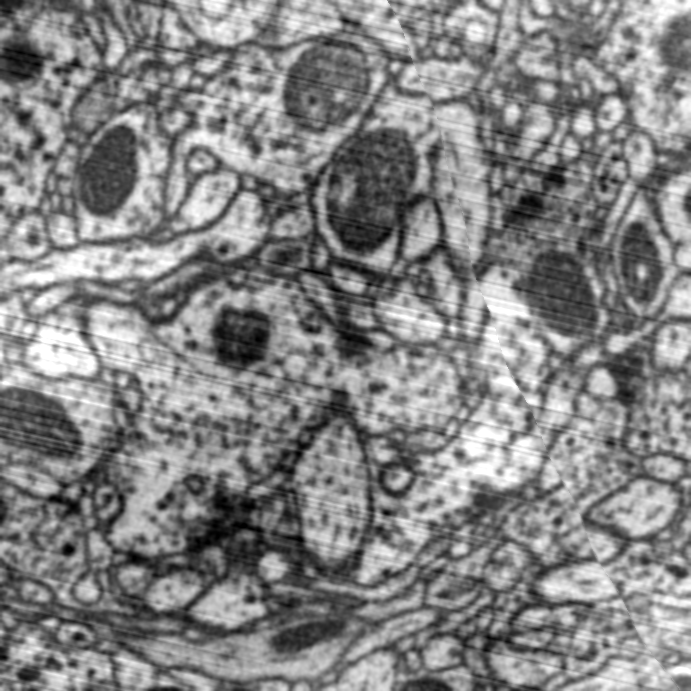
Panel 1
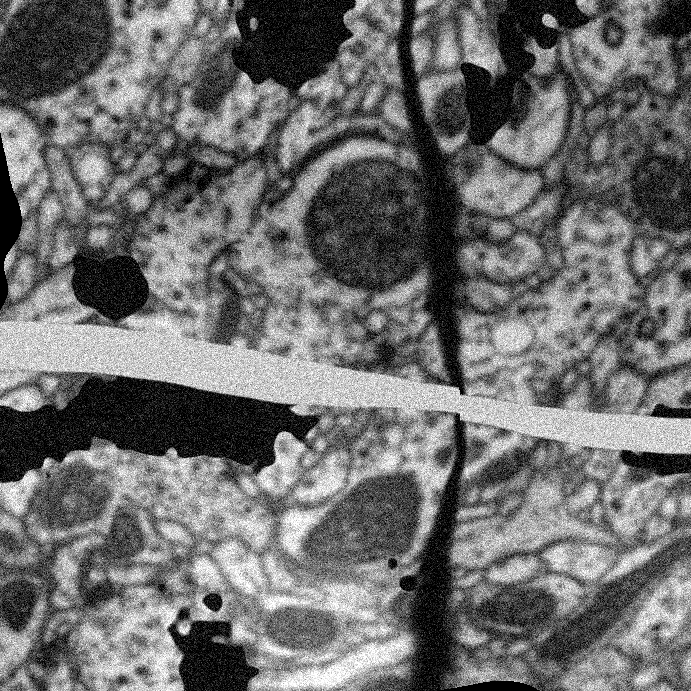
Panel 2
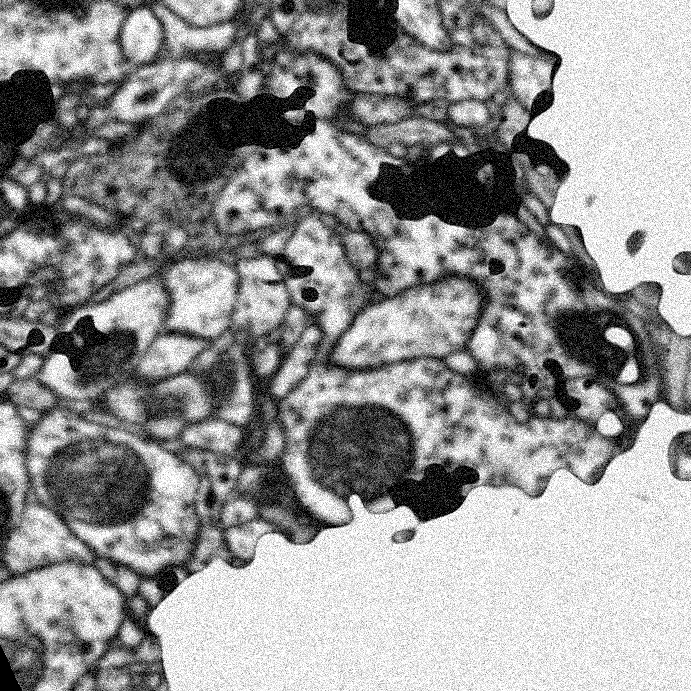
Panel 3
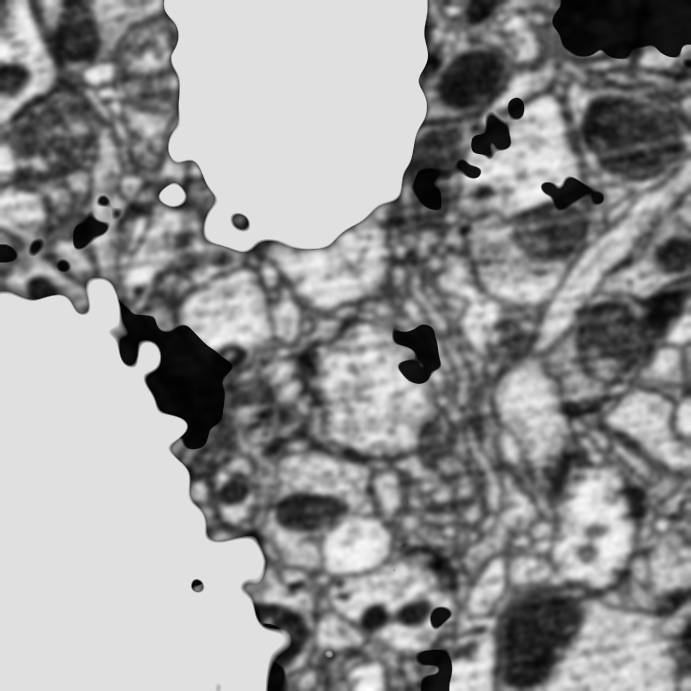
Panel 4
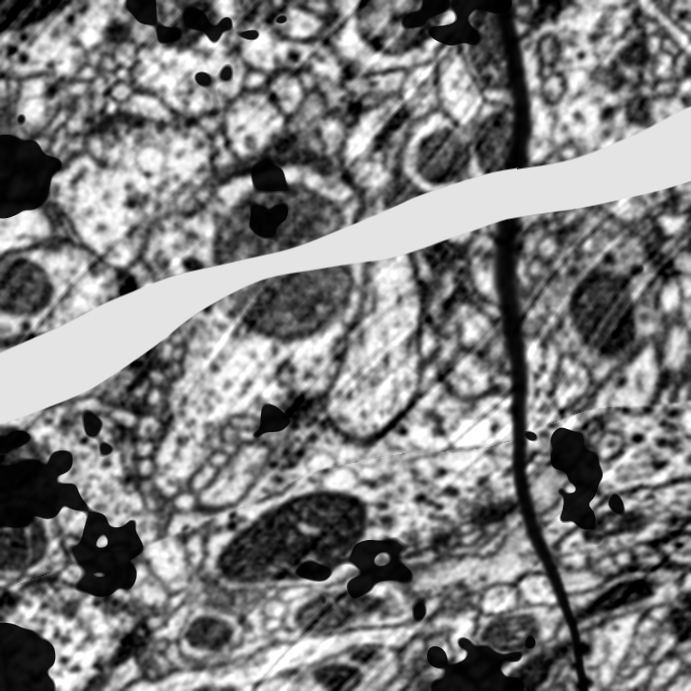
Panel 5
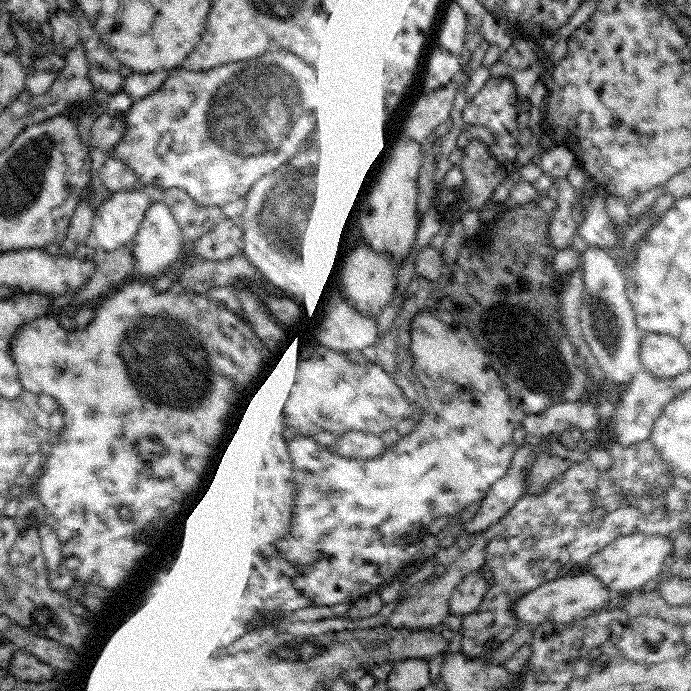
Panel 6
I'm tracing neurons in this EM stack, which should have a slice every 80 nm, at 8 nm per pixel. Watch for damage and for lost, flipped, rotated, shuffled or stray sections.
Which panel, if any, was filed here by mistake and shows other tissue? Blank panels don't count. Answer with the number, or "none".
4

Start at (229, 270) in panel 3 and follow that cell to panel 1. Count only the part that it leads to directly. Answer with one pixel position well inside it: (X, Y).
(447, 297)

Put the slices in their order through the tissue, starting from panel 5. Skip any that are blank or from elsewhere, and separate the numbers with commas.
5, 2, 3, 6, 1

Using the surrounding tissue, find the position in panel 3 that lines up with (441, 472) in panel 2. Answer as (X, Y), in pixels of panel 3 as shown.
(527, 283)

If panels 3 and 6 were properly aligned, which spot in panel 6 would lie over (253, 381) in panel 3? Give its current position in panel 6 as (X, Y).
(283, 298)

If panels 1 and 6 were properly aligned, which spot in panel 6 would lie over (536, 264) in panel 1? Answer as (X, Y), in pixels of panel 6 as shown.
(480, 313)

